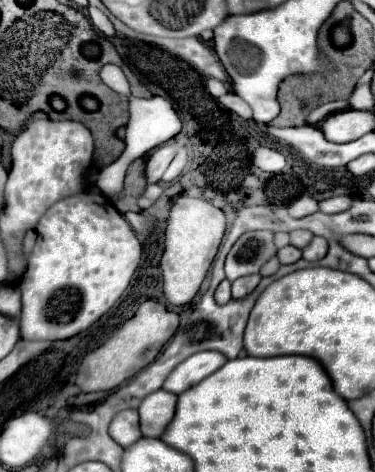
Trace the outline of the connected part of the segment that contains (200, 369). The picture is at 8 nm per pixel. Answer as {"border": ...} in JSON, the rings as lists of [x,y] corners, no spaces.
{"border":[[[214,350],[196,352],[196,354],[188,356],[184,362],[180,362],[168,374],[162,388],[172,394],[180,394],[180,392],[184,392],[184,388],[198,384],[200,380],[204,380],[204,376],[210,376],[212,372],[216,372],[216,368],[220,368],[220,364],[224,364],[224,360],[226,360],[226,356],[220,352],[214,352]]]}

